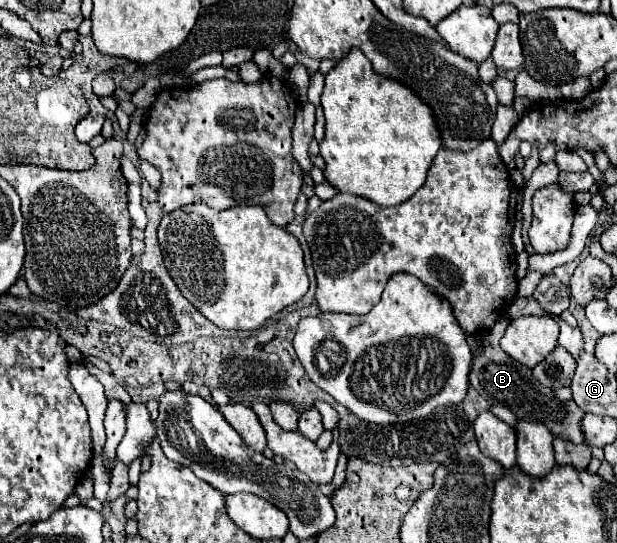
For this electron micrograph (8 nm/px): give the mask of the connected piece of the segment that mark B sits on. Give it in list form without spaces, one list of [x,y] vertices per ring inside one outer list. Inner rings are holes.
[[[502,319],[498,321],[490,333],[484,339],[484,351],[474,355],[472,361],[472,369],[470,369],[470,385],[490,403],[490,405],[504,405],[508,407],[518,419],[526,419],[526,421],[536,421],[546,425],[554,437],[564,437],[572,443],[584,443],[584,435],[582,435],[582,411],[574,401],[560,401],[552,389],[544,387],[542,383],[538,383],[536,389],[536,379],[532,377],[532,371],[524,365],[520,365],[518,361],[510,359],[510,355],[506,355],[498,341],[504,335],[508,327],[508,321]]]

